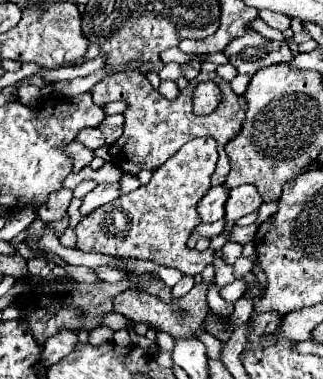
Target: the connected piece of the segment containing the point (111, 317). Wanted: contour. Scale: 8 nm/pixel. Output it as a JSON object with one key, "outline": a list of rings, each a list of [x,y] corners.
{"outline":[[[107,312],[107,314],[103,314],[103,318],[101,318],[101,326],[109,326],[111,330],[121,330],[121,328],[125,328],[125,322],[129,322],[129,320],[123,318],[123,316],[117,314],[117,312]]]}

